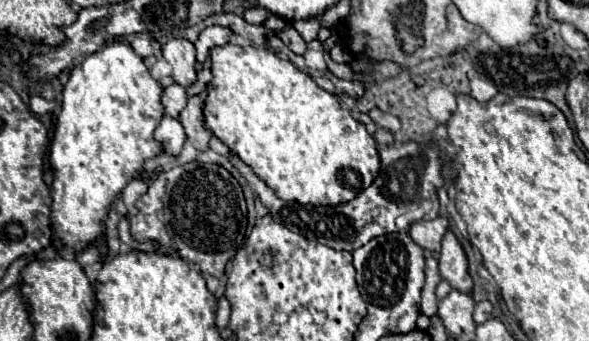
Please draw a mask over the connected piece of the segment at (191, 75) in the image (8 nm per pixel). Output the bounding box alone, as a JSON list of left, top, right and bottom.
[162,38,196,86]

